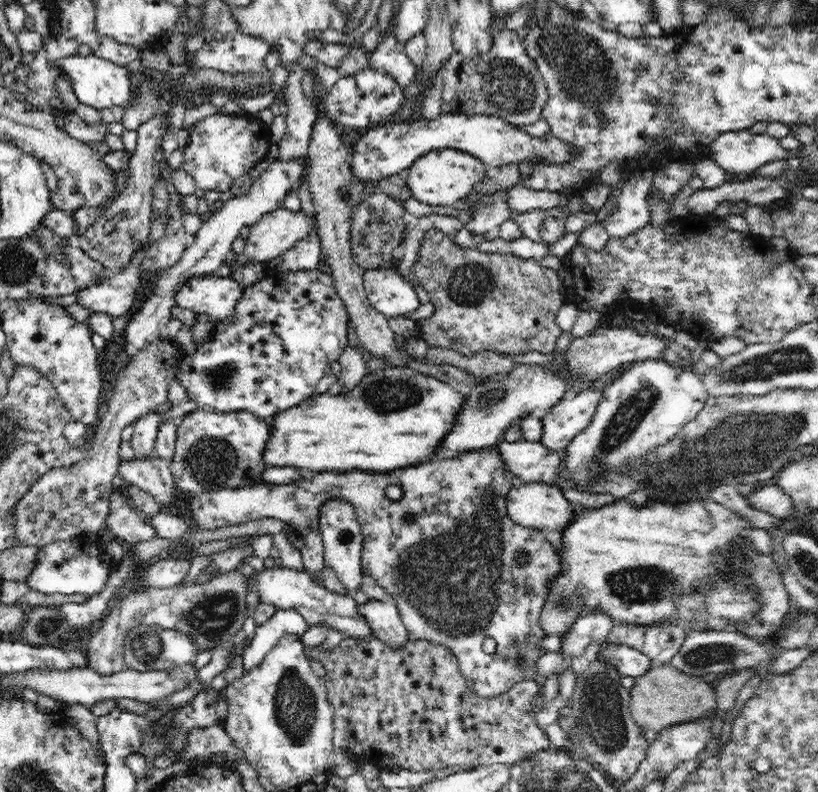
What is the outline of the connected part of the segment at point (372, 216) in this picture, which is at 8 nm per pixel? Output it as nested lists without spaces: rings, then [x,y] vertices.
[[[373,194],[352,212],[352,226],[350,227],[351,254],[354,263],[365,271],[376,271],[382,268],[380,264],[394,264],[392,250],[406,240],[406,224],[404,224],[406,210],[402,208],[400,200],[392,200],[386,194]]]

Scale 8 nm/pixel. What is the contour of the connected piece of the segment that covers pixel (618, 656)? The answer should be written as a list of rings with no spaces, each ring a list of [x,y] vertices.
[[[607,641],[600,644],[596,658],[604,663],[614,663],[624,677],[630,676],[634,679],[645,676],[655,664],[650,657],[640,651],[623,644],[607,644]]]

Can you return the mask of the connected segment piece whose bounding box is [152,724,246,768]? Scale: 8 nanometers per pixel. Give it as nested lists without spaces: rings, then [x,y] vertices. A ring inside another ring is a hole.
[[[208,725],[208,728],[196,728],[187,732],[186,748],[179,754],[171,757],[164,754],[157,755],[152,762],[153,768],[168,768],[176,762],[192,761],[196,759],[209,758],[215,756],[217,753],[226,753],[229,761],[236,761],[237,759],[246,758],[244,752],[238,749],[225,729],[220,725]]]

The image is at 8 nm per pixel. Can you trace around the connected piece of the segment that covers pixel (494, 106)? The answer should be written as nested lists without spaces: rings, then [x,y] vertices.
[[[504,29],[492,39],[494,44],[487,54],[466,58],[456,52],[445,62],[441,97],[451,106],[452,113],[494,116],[517,127],[538,122],[548,102],[548,89],[534,59],[526,53],[522,34]]]

